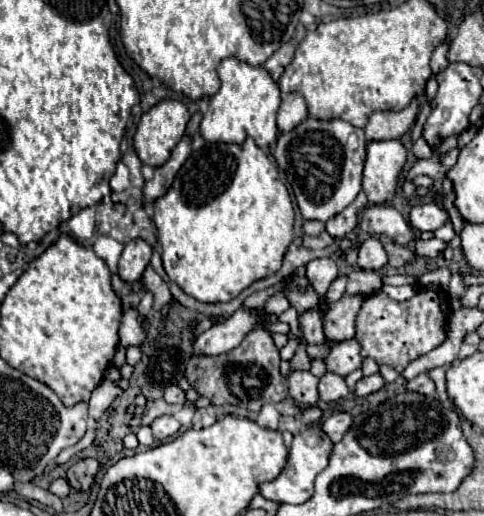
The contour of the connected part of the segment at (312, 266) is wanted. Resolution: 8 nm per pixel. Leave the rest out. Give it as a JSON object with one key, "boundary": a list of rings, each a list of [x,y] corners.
{"boundary":[[[317,258],[307,264],[307,280],[313,290],[323,298],[329,284],[337,278],[337,264],[333,258]]]}

